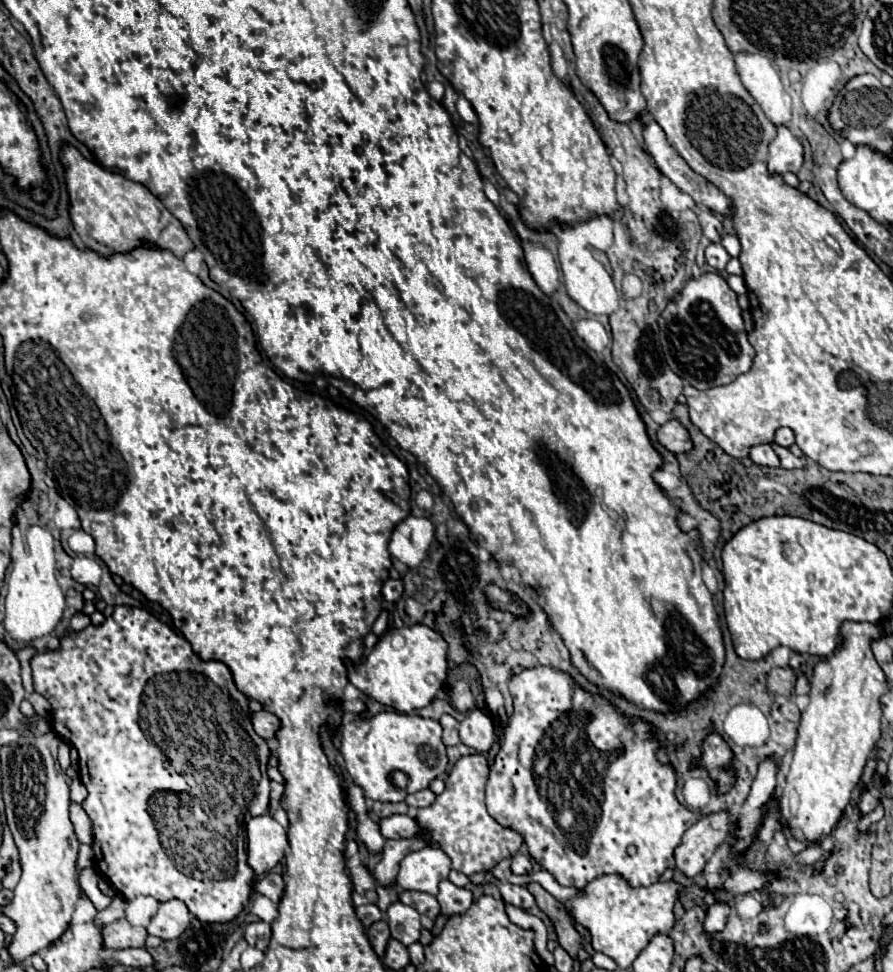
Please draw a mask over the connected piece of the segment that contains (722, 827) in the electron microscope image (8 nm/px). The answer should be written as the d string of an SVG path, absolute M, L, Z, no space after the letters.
M717 812L703 816L693 824L681 838L675 848L675 868L681 870L687 878L697 876L717 846L725 840L729 832L727 812Z

